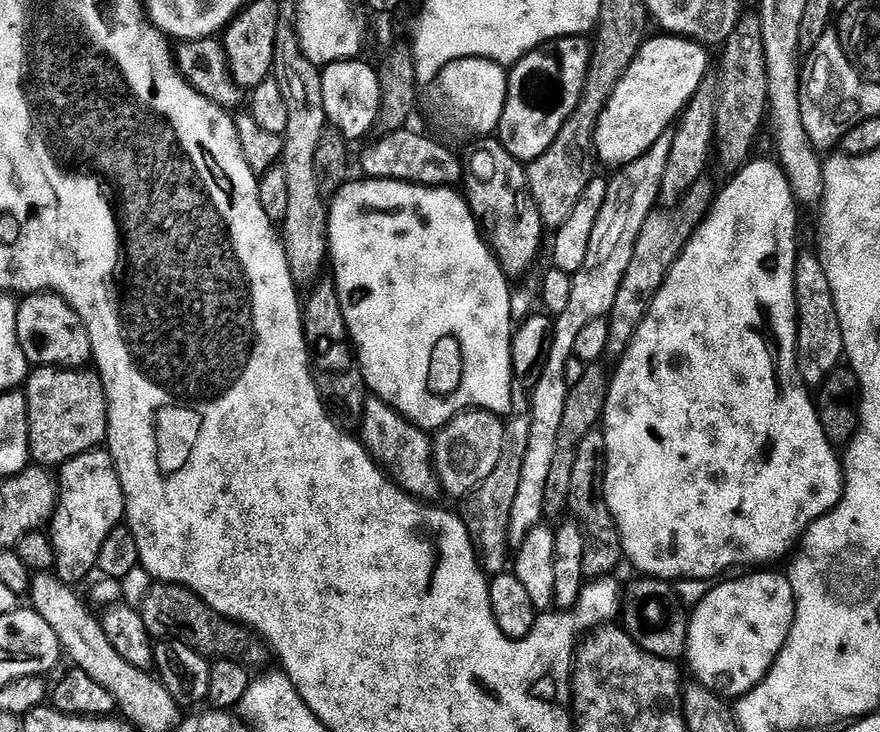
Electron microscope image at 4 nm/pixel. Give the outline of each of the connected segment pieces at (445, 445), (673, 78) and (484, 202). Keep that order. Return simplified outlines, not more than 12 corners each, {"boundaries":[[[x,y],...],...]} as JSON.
{"boundaries":[[[469,410],[435,433],[441,489],[467,498],[502,458],[505,421]],[[641,43],[596,123],[595,159],[646,154],[706,84],[709,49]],[[496,138],[466,160],[466,199],[509,277],[546,225],[528,169]]]}

